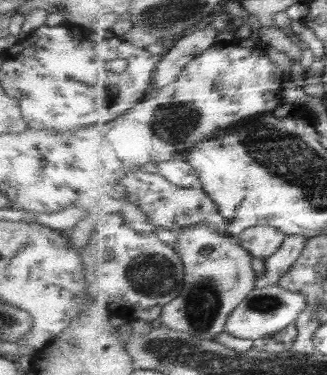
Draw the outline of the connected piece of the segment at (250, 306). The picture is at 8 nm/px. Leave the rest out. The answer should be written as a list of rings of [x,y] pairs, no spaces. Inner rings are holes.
[[[279,284],[260,289],[256,288],[249,294],[244,304],[239,305],[229,317],[227,333],[240,338],[257,340],[257,338],[279,332],[289,325],[295,324],[307,305],[309,305],[309,300],[305,294],[293,292],[293,290]]]

